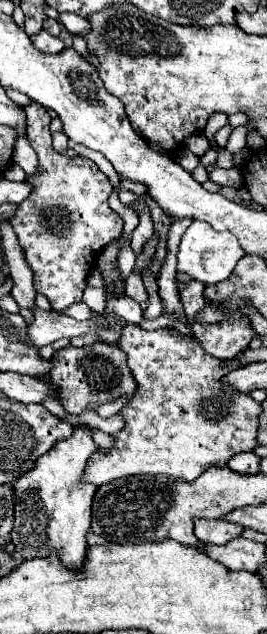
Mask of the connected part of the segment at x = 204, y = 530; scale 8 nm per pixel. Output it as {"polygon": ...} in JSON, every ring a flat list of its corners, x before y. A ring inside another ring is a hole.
{"polygon":[[198,518,194,520,194,534,200,542,208,544,226,544,228,540,234,540,242,534,244,526,226,522,222,518]]}

